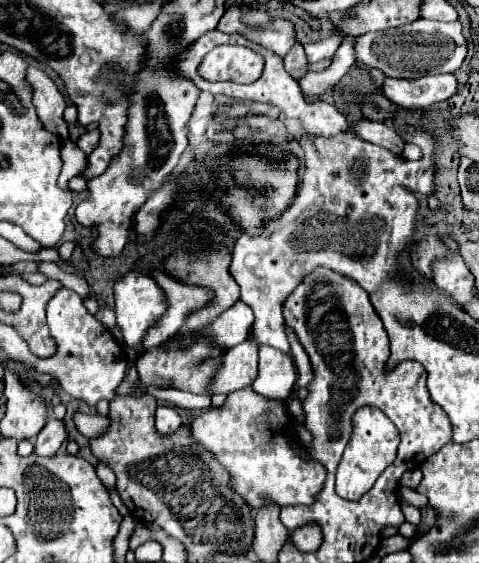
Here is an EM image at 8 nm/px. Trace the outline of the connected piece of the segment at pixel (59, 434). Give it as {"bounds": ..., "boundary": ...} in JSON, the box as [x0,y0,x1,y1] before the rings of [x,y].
{"bounds":[35,419,65,457],"boundary":[[[49,419],[47,425],[39,431],[39,435],[35,437],[35,455],[39,457],[53,457],[61,443],[65,441],[65,425],[63,421],[57,421],[57,419]]]}

